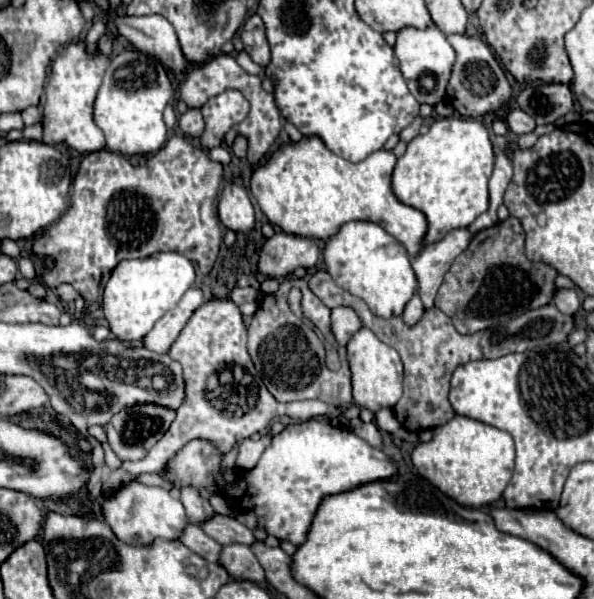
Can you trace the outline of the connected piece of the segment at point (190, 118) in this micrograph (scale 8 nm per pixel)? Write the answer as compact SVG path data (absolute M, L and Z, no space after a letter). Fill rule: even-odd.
M189 109L185 115L179 117L179 127L181 127L183 135L187 135L191 139L199 139L201 133L205 131L205 119L199 109Z

